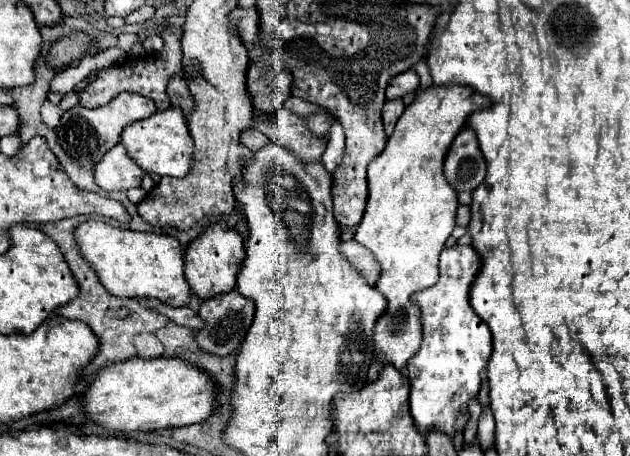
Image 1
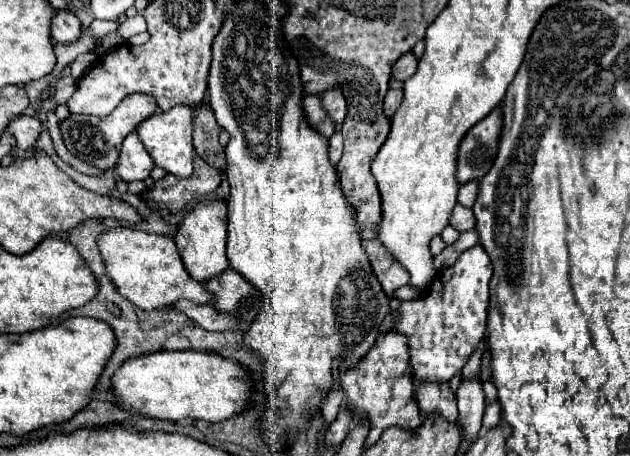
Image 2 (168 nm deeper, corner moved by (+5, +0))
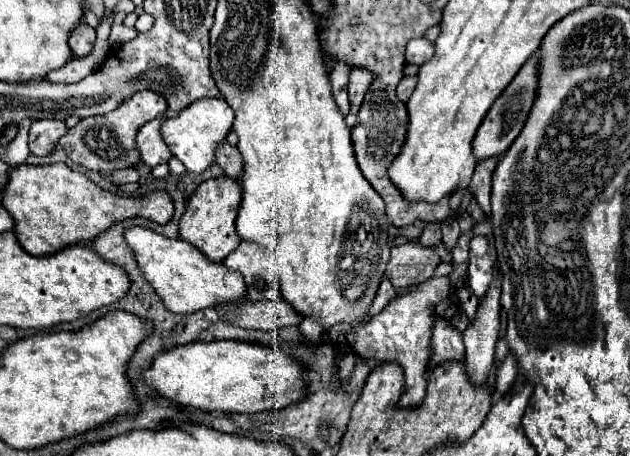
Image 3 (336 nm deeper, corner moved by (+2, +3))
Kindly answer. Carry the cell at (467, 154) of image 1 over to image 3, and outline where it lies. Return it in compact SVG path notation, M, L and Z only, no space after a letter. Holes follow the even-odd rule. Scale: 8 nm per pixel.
M531 56L517 76L511 80L511 84L503 90L503 94L495 100L495 104L489 108L485 120L481 122L475 138L473 138L473 154L477 160L485 160L491 156L501 156L511 142L519 136L519 130L523 128L523 122L527 120L527 114L531 112L531 102L535 102L535 82L539 78L539 62L535 62L535 56Z

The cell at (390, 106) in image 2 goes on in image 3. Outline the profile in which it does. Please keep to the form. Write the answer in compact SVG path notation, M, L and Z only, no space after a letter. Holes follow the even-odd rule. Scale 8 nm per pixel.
M405 76L405 78L399 82L397 96L399 96L403 102L407 102L407 98L413 94L415 86L417 86L417 76Z

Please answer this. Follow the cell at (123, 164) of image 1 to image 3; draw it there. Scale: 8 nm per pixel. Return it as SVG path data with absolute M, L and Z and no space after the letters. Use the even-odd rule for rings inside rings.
M167 116L163 118L155 118L151 122L147 122L147 126L141 126L139 134L137 134L137 146L141 152L141 160L147 166L157 166L157 164L165 164L173 158L169 146L163 142L163 136L159 134L163 122L167 120Z

